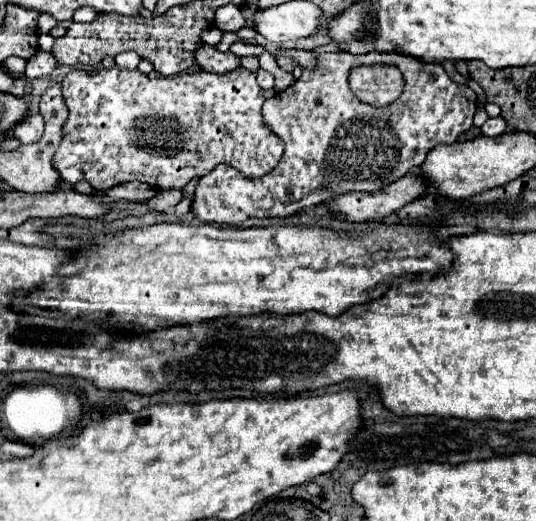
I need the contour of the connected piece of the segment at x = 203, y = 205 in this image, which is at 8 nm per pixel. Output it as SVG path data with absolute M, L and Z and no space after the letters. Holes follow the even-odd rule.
M371 51L365 55L332 52L318 56L317 69L304 69L301 77L287 87L285 91L267 99L263 105L265 123L285 141L285 153L279 165L259 179L243 177L235 167L219 163L209 175L203 175L197 183L195 197L191 203L191 213L205 221L217 225L237 225L247 219L273 219L289 217L299 213L305 207L321 205L337 195L351 191L379 191L381 187L401 179L411 169L419 167L435 145L453 143L463 131L473 125L473 115L477 111L477 95L467 85L455 83L447 77L441 65L425 65L417 59L409 59L401 53L381 53ZM357 63L391 63L397 65L405 75L405 89L397 103L391 103L385 109L375 109L361 103L347 85L349 69ZM347 121L347 141L343 139L343 125Z

